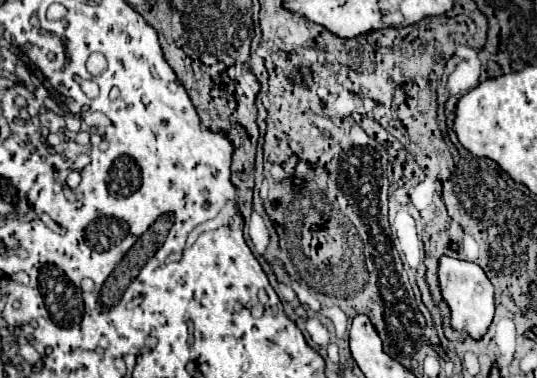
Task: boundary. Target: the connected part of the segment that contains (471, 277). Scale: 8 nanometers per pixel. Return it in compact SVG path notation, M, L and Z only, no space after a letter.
M441 256L437 276L439 276L441 296L451 310L451 328L465 330L473 340L481 340L485 332L489 330L493 314L495 314L493 286L489 278L485 276L485 272L473 262L465 262L453 256Z

